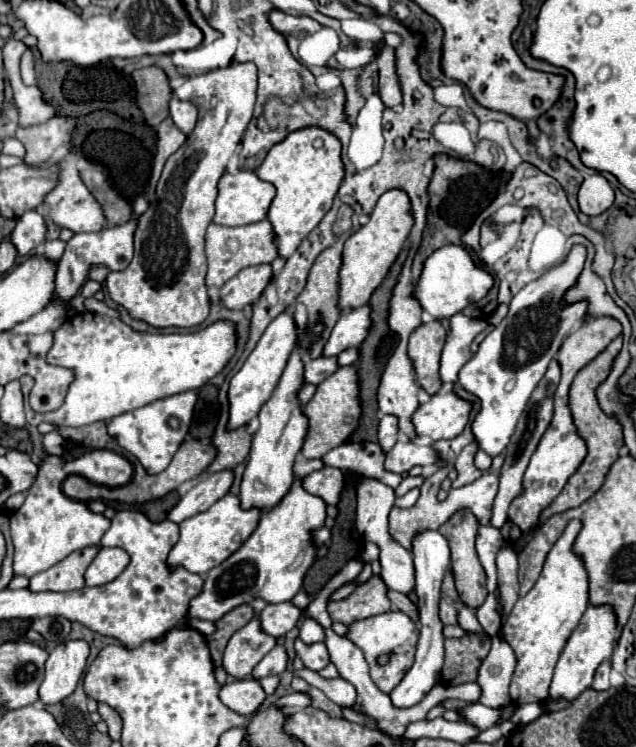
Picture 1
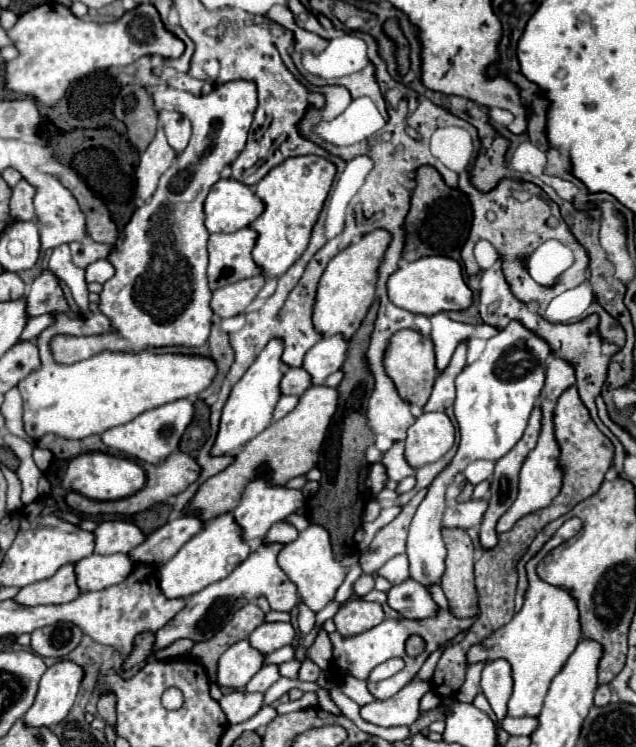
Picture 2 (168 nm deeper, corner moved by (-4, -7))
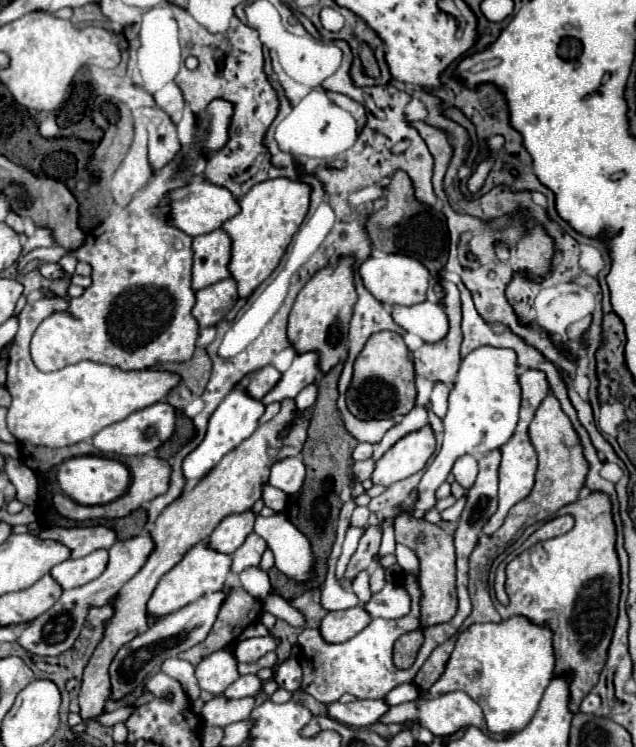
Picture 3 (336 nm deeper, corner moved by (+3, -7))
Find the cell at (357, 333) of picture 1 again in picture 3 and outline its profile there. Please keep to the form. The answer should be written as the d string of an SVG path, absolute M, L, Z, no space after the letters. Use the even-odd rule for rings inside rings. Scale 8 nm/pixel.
M302 352L296 354L292 366L282 374L280 382L262 398L264 404L282 402L286 398L294 398L302 388L314 384L320 378L316 372L316 352Z

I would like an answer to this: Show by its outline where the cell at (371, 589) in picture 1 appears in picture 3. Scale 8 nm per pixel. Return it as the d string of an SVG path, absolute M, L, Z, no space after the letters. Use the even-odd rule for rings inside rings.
M362 606L336 610L326 614L326 618L320 624L320 632L326 642L346 642L360 630L364 630L370 624L370 620L372 616L368 616L368 612L364 612Z

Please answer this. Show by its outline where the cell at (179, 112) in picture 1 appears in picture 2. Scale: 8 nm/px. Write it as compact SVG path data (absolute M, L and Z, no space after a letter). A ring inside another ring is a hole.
M169 110L157 112L157 118L163 124L169 146L177 154L181 154L187 148L189 138L191 138L191 122L187 120L187 116L183 116L179 112L169 112Z

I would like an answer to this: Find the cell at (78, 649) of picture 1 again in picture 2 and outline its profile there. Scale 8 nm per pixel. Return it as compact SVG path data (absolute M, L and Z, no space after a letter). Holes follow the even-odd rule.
M69 660L57 662L45 670L35 704L23 716L29 728L51 728L59 724L71 710L79 684L83 678L83 668L71 664Z

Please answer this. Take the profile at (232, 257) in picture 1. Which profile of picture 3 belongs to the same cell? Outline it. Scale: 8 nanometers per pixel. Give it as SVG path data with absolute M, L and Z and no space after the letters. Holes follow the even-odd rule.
M214 230L194 238L194 266L192 266L192 288L200 290L220 280L230 278L230 256L232 240L224 230Z

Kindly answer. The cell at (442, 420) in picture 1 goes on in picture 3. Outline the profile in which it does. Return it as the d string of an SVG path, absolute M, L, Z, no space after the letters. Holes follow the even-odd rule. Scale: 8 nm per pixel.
M426 424L420 432L410 432L400 438L378 462L372 474L374 484L390 486L398 480L404 480L426 466L430 456L436 450L436 438L432 426Z

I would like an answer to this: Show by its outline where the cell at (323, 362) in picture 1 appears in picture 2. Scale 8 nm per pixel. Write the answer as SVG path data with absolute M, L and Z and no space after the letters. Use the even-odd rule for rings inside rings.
M289 368L289 370L285 370L285 374L283 374L281 382L279 382L281 394L301 396L307 388L311 388L311 382L307 380L307 372L303 372L303 368Z

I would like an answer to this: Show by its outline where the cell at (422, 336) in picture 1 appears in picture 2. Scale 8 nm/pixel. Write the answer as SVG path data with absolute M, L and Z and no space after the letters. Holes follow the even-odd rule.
M415 330L395 332L389 338L385 358L383 358L383 366L385 366L387 376L393 380L399 396L405 402L423 406L429 400L437 372L435 372L435 352L431 352L431 340L427 340L427 336L421 336Z

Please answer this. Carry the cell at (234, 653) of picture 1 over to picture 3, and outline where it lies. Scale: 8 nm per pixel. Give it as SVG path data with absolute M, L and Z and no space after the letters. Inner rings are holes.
M232 648L216 650L196 666L196 678L202 690L220 696L232 682L238 680L238 660Z

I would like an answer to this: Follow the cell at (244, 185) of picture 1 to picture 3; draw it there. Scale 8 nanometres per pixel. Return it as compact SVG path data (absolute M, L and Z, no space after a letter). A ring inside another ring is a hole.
M199 175L194 176L188 186L174 190L170 196L172 196L172 214L170 214L172 224L192 238L222 228L226 220L230 220L232 216L236 216L236 212L240 212L240 204L236 196L228 192L228 188L220 188Z

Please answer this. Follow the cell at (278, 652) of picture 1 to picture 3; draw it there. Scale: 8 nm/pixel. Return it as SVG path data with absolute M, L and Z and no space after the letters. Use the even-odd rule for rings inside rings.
M256 674L240 676L234 684L230 684L224 692L226 698L244 698L244 696L254 696L262 688L262 680Z

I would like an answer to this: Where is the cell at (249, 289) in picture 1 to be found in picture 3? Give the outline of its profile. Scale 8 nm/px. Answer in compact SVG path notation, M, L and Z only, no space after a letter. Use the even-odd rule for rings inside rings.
M234 278L220 280L196 292L196 306L192 314L202 328L216 326L232 310L236 300L238 300L236 280Z

